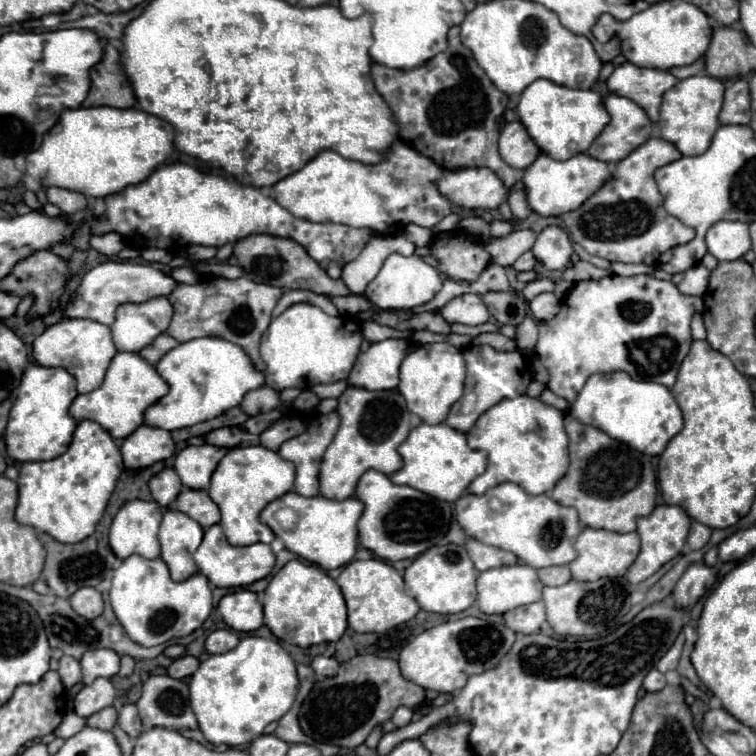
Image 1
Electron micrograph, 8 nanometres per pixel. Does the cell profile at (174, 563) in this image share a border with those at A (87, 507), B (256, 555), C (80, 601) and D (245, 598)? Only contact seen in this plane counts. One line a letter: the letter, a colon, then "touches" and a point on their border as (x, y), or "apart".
A: apart
B: touches (195, 551)
C: apart
D: apart

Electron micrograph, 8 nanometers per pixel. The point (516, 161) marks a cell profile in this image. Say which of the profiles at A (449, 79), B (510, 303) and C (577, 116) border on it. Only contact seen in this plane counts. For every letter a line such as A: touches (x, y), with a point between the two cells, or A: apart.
A: touches (499, 153)
B: apart
C: touches (530, 135)

